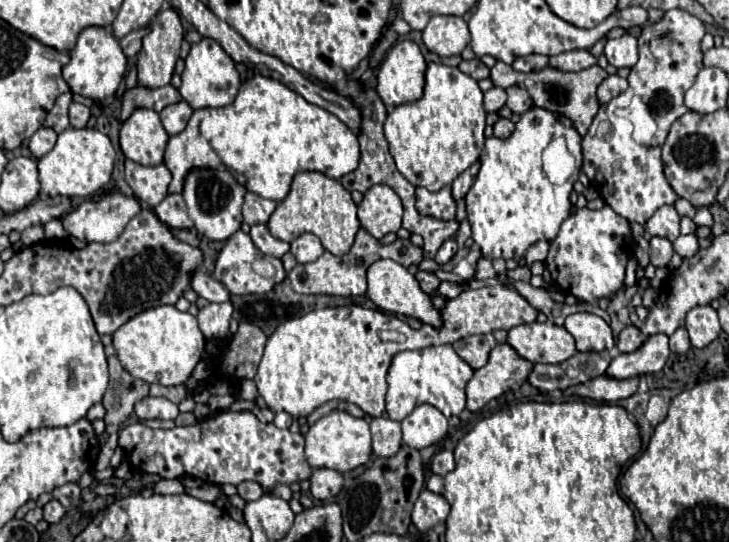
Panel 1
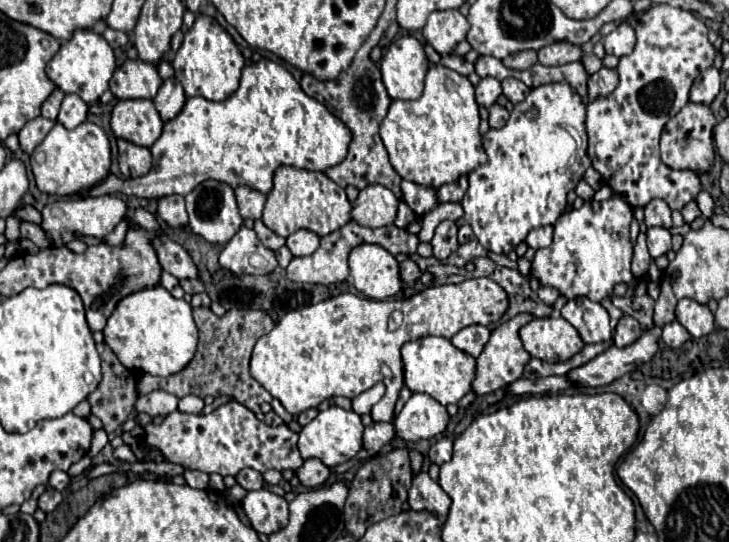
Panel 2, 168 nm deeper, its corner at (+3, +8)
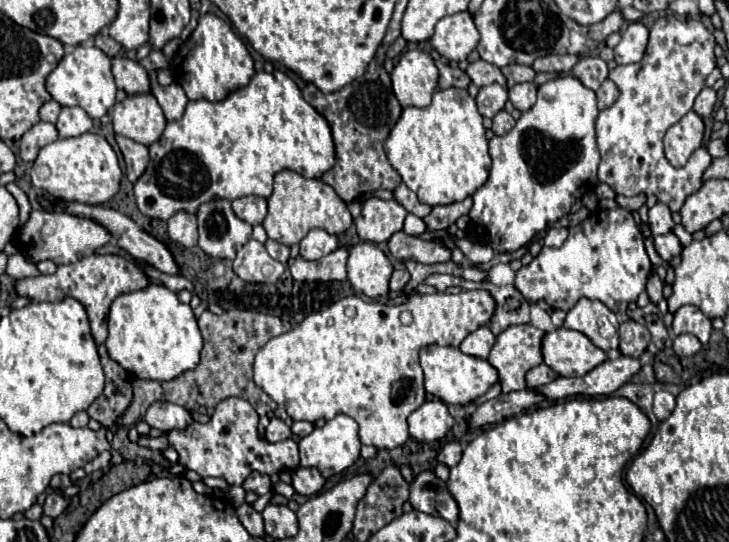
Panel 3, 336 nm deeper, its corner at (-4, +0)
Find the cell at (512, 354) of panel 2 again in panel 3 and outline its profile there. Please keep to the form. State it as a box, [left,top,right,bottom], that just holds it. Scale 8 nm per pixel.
[488,324,544,392]

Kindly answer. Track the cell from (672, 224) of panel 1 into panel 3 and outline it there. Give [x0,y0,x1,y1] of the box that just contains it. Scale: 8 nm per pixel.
[648,202,674,236]

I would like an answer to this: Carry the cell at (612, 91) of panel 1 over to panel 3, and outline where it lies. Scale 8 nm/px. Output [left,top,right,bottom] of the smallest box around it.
[596,80,618,110]

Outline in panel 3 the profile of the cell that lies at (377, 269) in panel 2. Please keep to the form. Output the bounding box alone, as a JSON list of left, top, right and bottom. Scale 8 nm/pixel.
[348,242,392,298]

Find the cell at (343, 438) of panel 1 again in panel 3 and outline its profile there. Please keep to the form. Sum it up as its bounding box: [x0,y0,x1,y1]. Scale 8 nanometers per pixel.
[298,414,362,478]

